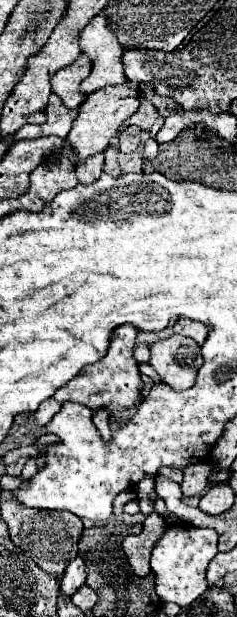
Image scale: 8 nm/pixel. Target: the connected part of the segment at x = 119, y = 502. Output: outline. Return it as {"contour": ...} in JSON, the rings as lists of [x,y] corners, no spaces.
{"contour":[[[124,490],[115,498],[113,502],[113,513],[115,515],[120,515],[123,513],[125,504],[132,498],[131,491],[133,491],[133,499],[136,498],[137,494],[135,490]]]}

